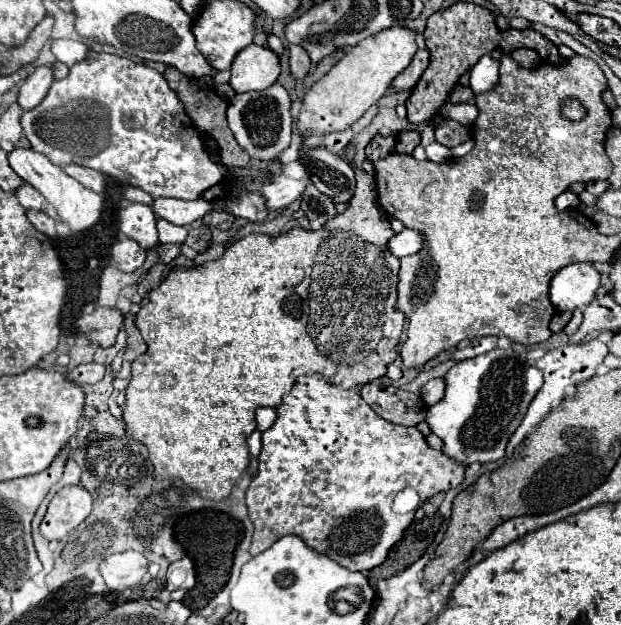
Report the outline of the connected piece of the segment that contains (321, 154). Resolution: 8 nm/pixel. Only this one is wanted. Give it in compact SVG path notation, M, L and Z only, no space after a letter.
M313 148L301 156L301 162L307 166L311 182L321 194L343 204L351 200L355 192L355 172L345 160L325 148Z

